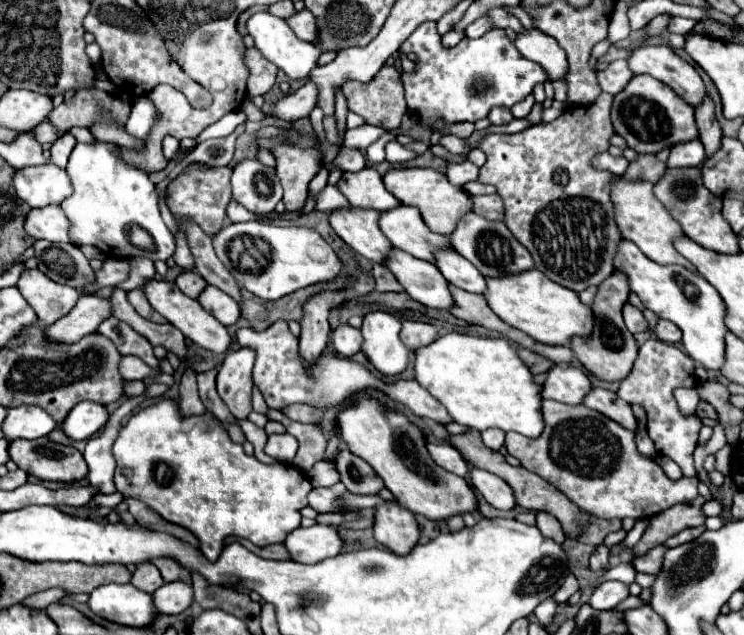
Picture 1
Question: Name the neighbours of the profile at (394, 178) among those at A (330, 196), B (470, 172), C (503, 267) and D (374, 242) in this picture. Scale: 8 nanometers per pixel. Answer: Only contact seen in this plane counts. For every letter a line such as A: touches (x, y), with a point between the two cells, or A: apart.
A: apart
B: touches (451, 182)
C: touches (458, 223)
D: apart

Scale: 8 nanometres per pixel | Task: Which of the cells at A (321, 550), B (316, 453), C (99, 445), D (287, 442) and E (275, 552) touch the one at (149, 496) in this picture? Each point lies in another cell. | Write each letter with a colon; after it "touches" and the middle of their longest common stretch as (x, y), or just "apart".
A: touches (289, 532)
B: touches (298, 469)
C: touches (114, 459)
D: touches (283, 462)
E: touches (265, 545)

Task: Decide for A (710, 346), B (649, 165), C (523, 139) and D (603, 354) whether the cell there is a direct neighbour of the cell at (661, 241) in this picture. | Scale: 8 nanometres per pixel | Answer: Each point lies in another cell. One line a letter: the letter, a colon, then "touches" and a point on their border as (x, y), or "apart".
A: touches (654, 260)
B: touches (637, 180)
C: touches (613, 209)
D: apart

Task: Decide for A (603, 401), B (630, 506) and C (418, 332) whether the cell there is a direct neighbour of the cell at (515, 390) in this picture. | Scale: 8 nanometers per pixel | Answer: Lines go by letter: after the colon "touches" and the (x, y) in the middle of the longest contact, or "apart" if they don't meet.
A: apart
B: touches (542, 429)
C: touches (425, 344)

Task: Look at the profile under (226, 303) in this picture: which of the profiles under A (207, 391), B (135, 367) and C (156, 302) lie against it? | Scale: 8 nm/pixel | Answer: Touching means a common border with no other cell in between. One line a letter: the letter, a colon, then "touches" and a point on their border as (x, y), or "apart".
A: apart
B: apart
C: touches (210, 314)

